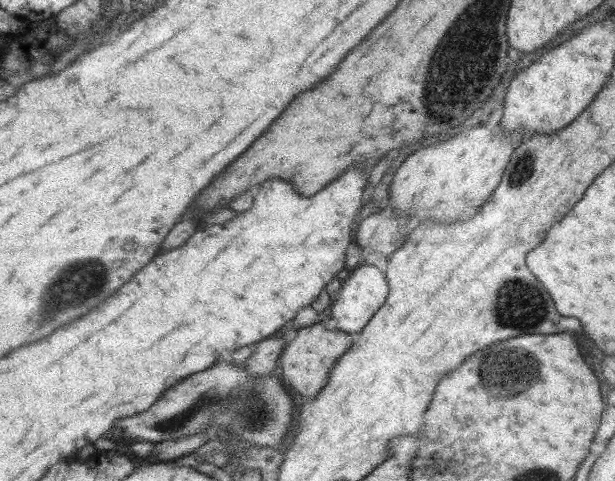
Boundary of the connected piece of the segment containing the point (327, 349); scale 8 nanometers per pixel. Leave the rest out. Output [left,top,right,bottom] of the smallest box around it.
[278,323,353,399]

